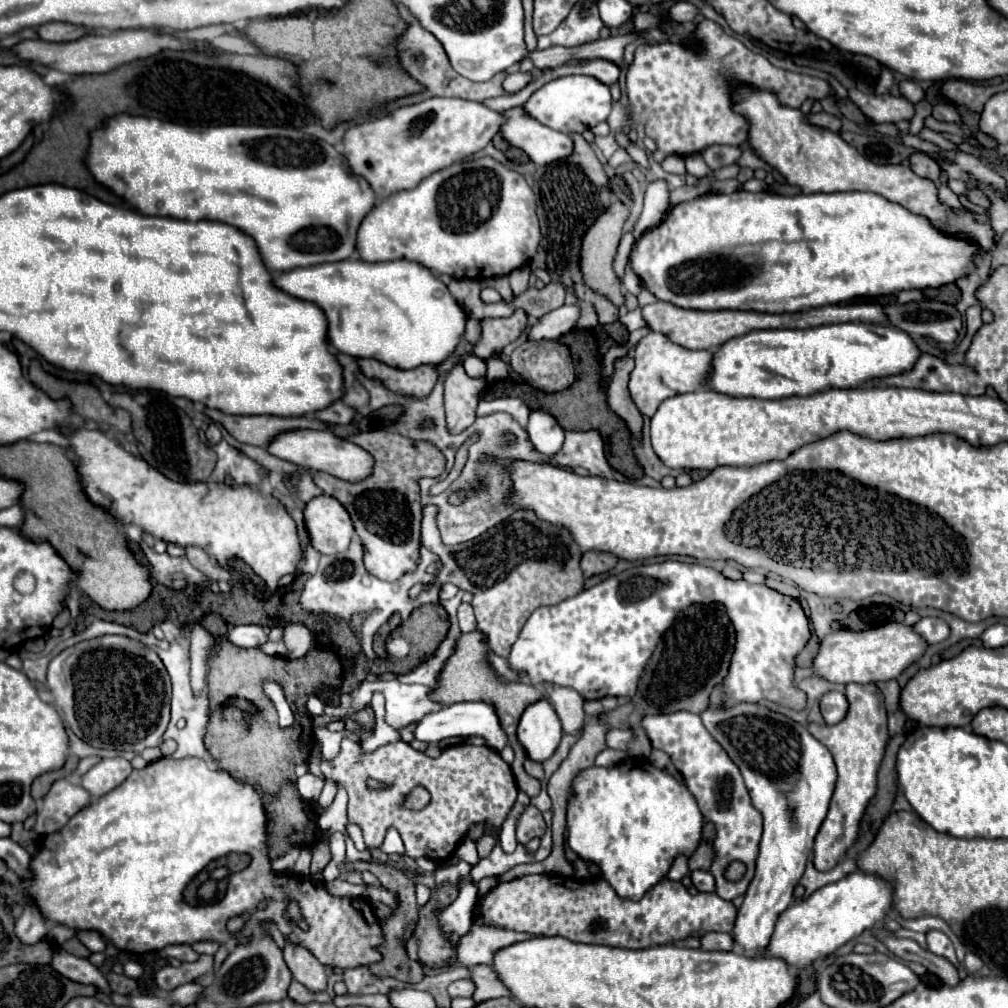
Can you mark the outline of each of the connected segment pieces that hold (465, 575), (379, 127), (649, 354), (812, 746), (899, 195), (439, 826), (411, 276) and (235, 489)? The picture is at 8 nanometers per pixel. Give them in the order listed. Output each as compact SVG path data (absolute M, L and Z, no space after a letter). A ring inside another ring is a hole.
M427 504L423 508L421 540L423 546L435 552L443 562L437 582L451 582L457 588L475 594L471 606L477 616L477 630L487 636L489 648L501 658L509 658L509 648L537 608L553 606L577 596L585 584L579 566L583 552L569 530L549 524L529 510L513 512L505 522L489 528L471 542L445 546L437 528L437 506Z
M429 98L389 116L353 126L343 138L343 156L355 174L367 178L377 198L415 188L423 178L485 148L499 132L505 116L485 104L461 98Z
M649 332L637 344L635 350L635 370L631 372L629 392L641 414L651 418L663 400L685 392L695 392L707 386L711 372L713 372L713 352L681 348L679 344L673 344L665 334Z
M761 704L707 708L703 724L739 766L753 806L763 814L763 838L755 878L739 908L733 940L747 952L767 948L775 922L791 906L793 888L803 876L813 840L827 816L837 772L831 752L809 730Z
M733 86L733 112L741 112L749 124L747 144L751 150L765 160L769 166L779 170L789 184L797 184L805 194L813 192L843 192L843 190L861 190L875 192L891 202L905 206L915 214L927 216L939 230L957 234L963 238L973 238L981 244L981 254L985 254L993 244L993 230L989 224L975 222L973 216L959 216L949 210L937 198L935 182L917 176L909 166L879 166L865 160L851 144L847 144L839 134L813 126L807 122L805 114L799 108L785 108L777 104L777 96L773 92L761 92L759 88L745 88L745 92L737 92Z
M343 738L339 756L333 762L321 760L321 772L325 778L345 784L349 792L349 820L361 826L367 846L381 846L385 832L395 826L403 838L407 856L427 856L433 862L449 860L459 840L467 836L469 826L477 822L503 824L517 798L517 784L509 764L489 746L459 744L459 762L435 762L403 740L385 744L367 756L359 756L359 744ZM367 778L375 778L389 786L385 788L381 804L369 806L367 800L363 800L367 792L361 792L361 786L365 786ZM415 786L425 786L431 792L431 802L423 810L409 810L403 806L407 794Z
M341 260L331 264L317 264L309 268L295 268L275 278L275 284L287 294L315 302L325 310L329 320L329 342L343 354L357 358L373 358L387 366L411 370L421 364L437 366L439 362L453 356L457 350L467 324L467 314L459 302L449 294L449 288L439 276L411 260L391 262L363 262L363 260Z
M81 428L71 434L71 444L75 454L79 456L77 470L81 474L81 484L91 498L91 502L105 506L117 520L123 524L139 524L145 532L161 538L165 542L175 542L183 548L199 546L209 556L213 556L221 566L227 566L231 558L239 558L267 584L271 592L279 588L281 576L295 572L297 562L301 560L301 546L297 536L297 524L287 512L287 508L273 496L263 496L253 486L227 486L221 482L193 482L181 484L173 482L167 476L161 476L153 466L145 464L141 456L133 456L123 450L117 440L109 438L101 430Z

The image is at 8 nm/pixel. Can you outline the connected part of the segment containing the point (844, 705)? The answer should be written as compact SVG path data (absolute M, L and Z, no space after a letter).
M827 692L821 698L821 714L827 724L841 722L845 718L847 710L849 710L849 702L843 692Z

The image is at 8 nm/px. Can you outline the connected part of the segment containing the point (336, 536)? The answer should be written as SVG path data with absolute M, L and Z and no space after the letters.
M321 494L305 508L305 524L311 544L321 554L339 554L349 548L355 534L349 512L333 496Z

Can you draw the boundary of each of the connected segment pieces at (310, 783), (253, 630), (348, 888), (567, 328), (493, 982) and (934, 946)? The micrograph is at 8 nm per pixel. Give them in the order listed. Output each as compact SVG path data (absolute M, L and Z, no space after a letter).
M307 770L303 776L299 776L297 788L299 788L299 794L303 800L315 802L323 790L323 778L319 778Z
M249 624L249 626L235 626L229 630L227 638L241 648L251 648L251 646L261 646L269 640L269 636L265 634L263 626L257 624Z
M339 878L339 880L335 880L335 882L327 882L325 888L327 888L327 892L331 892L333 896L361 896L361 894L367 890L367 884L355 886L355 884L349 884L347 880Z
M571 304L571 306L561 306L549 314L545 314L543 318L539 318L539 322L535 326L529 328L529 338L531 340L545 340L545 338L561 338L563 334L571 332L577 324L581 316L581 308L579 304Z
M471 966L471 980L475 982L477 990L473 994L473 1000L479 1004L483 1000L491 1000L491 998L499 998L499 996L511 996L511 992L505 988L505 984L501 984L497 972L489 966Z
M931 930L927 932L927 946L933 954L939 954L939 956L945 956L947 960L951 960L953 964L957 964L957 958L955 958L955 948L951 944L951 940L939 932L939 930Z

